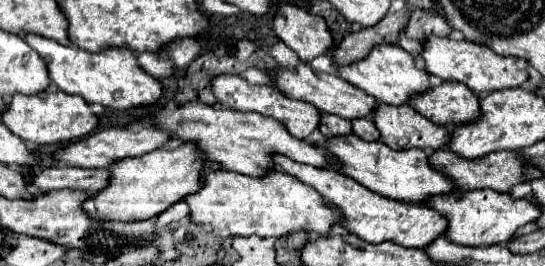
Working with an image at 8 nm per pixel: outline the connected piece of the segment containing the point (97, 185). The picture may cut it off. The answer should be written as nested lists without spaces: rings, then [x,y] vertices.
[[[50,166],[38,172],[36,176],[32,176],[32,184],[40,192],[62,190],[62,188],[96,192],[108,184],[108,170],[106,168],[84,170],[84,168],[72,168],[72,166]]]

